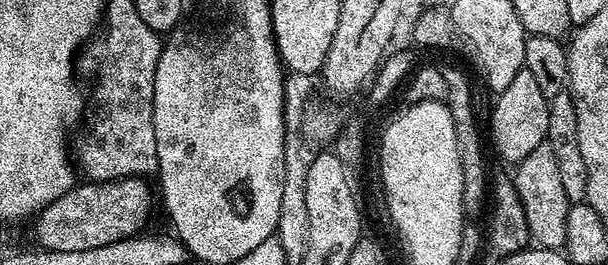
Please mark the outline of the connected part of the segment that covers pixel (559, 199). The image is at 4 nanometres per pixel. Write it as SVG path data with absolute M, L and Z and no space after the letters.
M547 142L534 146L534 150L530 150L530 154L526 154L526 158L515 165L514 179L518 198L522 198L522 210L526 210L526 226L530 226L531 243L541 248L563 249L566 242L566 214L570 202L558 175L554 150L550 150Z

